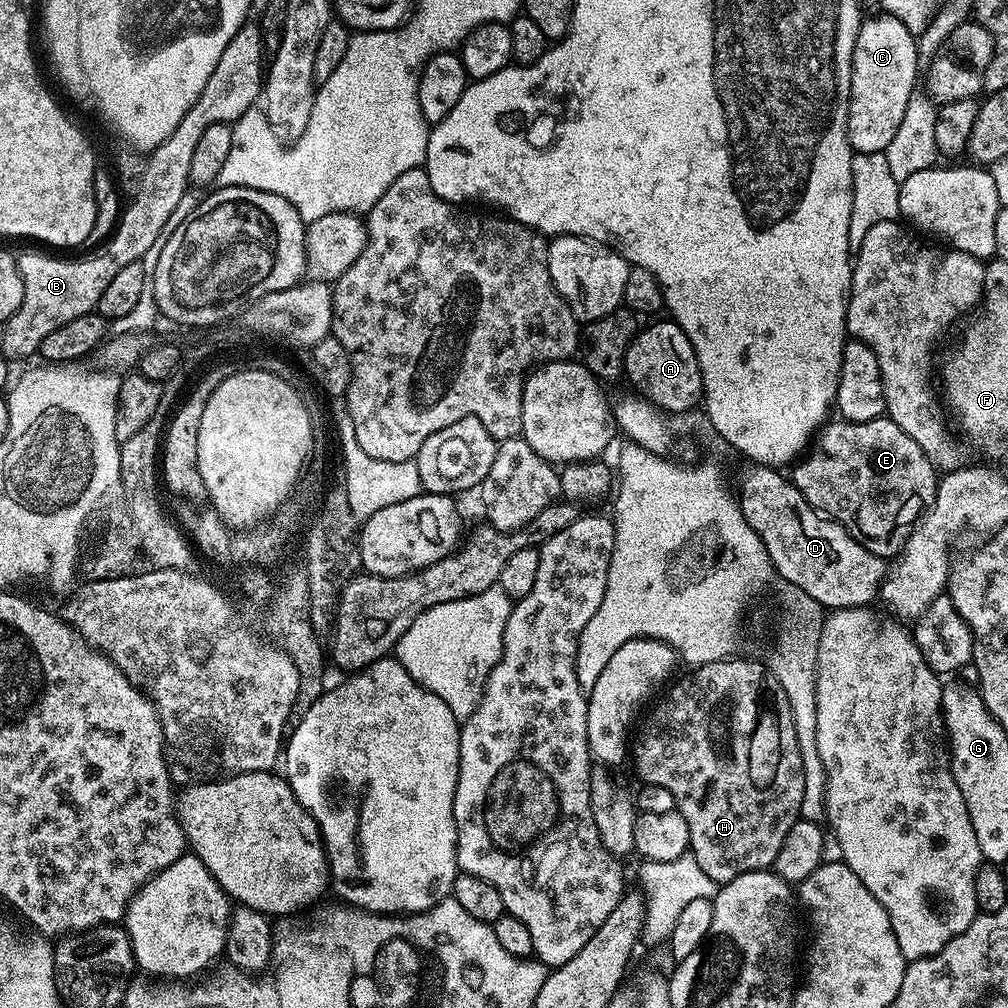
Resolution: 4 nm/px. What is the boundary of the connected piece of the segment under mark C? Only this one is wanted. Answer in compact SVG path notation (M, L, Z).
M872 14L861 23L852 55L852 81L848 103L848 145L853 153L884 152L905 117L912 91L918 88L917 37L887 14Z

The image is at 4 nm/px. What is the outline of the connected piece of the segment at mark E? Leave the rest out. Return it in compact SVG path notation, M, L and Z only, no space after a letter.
M836 418L817 431L810 447L791 465L790 479L810 506L830 520L835 520L870 554L892 558L908 540L924 509L934 502L938 483L937 465L924 453L922 446L894 421L879 418L852 422Z

